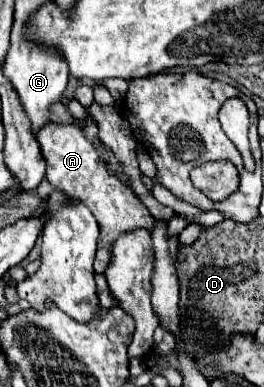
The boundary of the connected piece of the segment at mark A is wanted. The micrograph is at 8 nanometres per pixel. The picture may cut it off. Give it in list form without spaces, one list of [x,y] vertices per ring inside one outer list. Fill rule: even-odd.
[[[50,122],[46,124],[46,128],[42,128],[42,132],[38,132],[36,140],[40,142],[44,160],[48,164],[46,168],[48,182],[56,186],[58,190],[62,190],[64,194],[72,198],[80,198],[98,220],[100,238],[98,238],[98,250],[96,250],[96,260],[94,260],[94,272],[102,274],[110,262],[112,242],[128,230],[136,230],[136,228],[150,230],[154,224],[154,218],[150,216],[146,206],[134,196],[134,192],[130,192],[130,188],[126,188],[116,176],[112,176],[106,170],[106,164],[102,162],[94,146],[86,140],[86,136],[82,134],[78,126],[72,126],[72,124],[62,126],[62,124]]]

